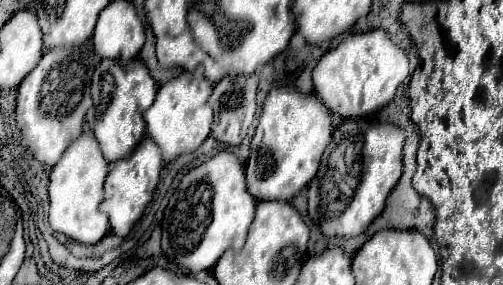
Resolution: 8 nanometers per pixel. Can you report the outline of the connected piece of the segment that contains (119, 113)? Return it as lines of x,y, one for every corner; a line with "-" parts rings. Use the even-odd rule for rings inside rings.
134,58
130,62
102,60
96,66
96,74
92,80
92,108
86,114
86,124
98,138
102,154
104,158
108,158
108,162
124,158
124,154
130,154
132,146
136,146
136,142
144,138
146,122
142,114
148,106
152,106
156,90
158,86
140,58

